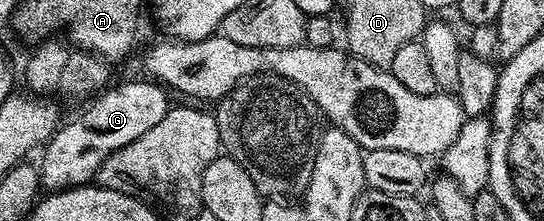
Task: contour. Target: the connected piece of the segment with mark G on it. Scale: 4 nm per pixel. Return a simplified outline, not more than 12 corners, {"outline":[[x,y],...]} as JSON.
{"outline":[[154,80],[112,84],[42,146],[39,184],[94,182],[165,119]]}

